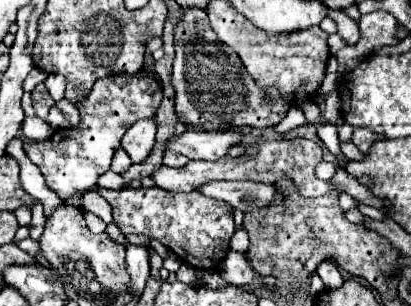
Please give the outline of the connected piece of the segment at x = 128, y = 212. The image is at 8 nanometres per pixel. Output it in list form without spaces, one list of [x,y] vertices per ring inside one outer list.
[[[97,188],[101,196],[113,208],[113,220],[119,224],[123,234],[145,234],[159,240],[165,248],[173,250],[183,262],[215,270],[217,264],[229,252],[229,240],[235,232],[231,218],[231,206],[227,202],[207,198],[201,192],[169,192],[161,188],[123,188],[123,190],[105,190]]]

